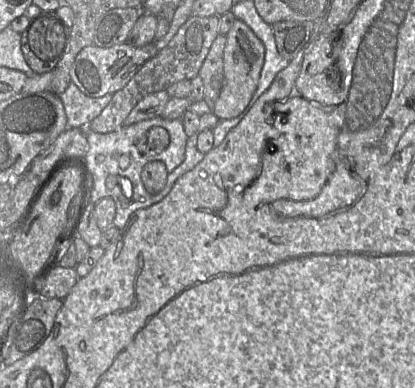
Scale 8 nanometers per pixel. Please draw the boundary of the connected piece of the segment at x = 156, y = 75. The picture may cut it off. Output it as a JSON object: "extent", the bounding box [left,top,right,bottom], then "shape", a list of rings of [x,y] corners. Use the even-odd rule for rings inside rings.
{"extent":[88,16,221,133],"shape":[[[191,16],[181,26],[171,41],[138,70],[133,78],[119,91],[113,94],[110,103],[100,115],[89,124],[88,128],[97,133],[110,133],[121,126],[132,109],[144,97],[151,93],[166,90],[176,82],[191,80],[199,75],[200,69],[219,33],[221,16]]]}

